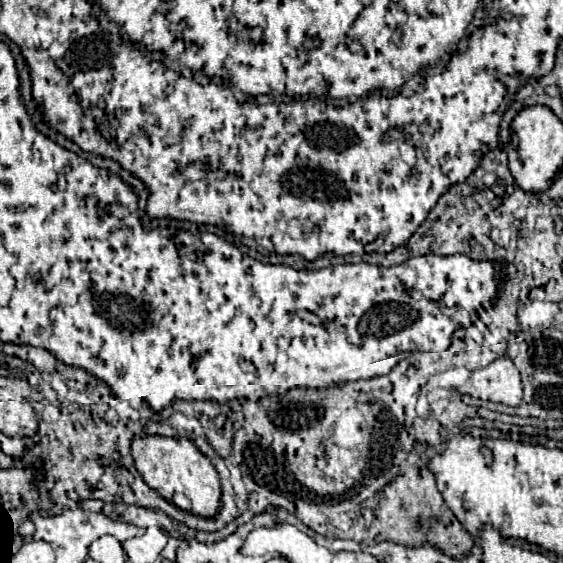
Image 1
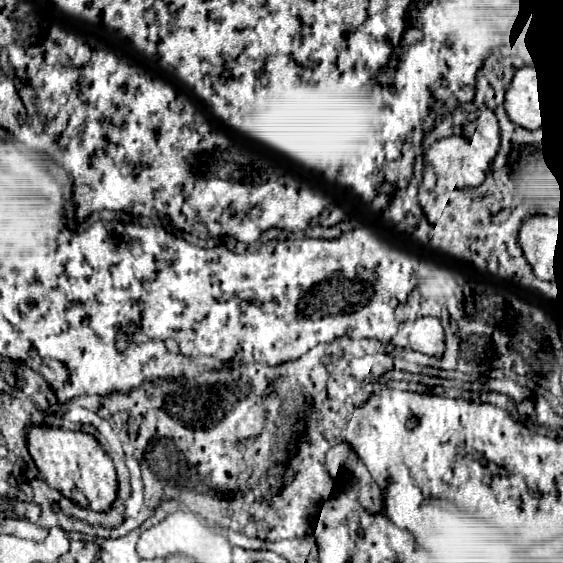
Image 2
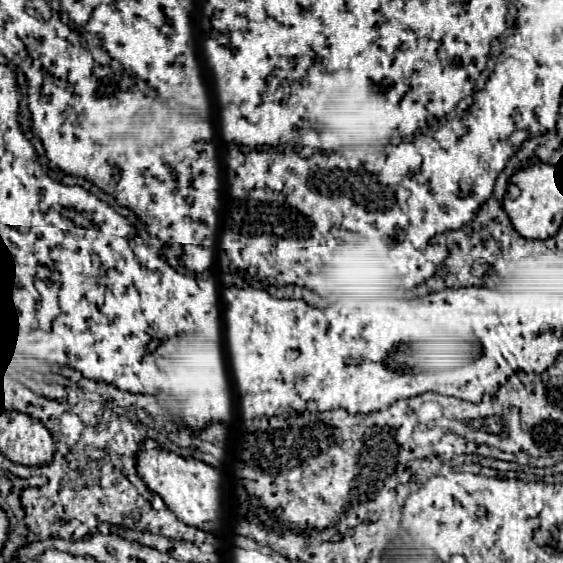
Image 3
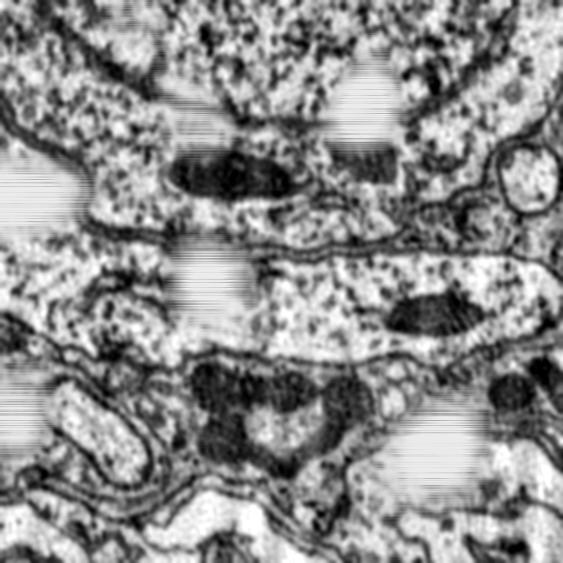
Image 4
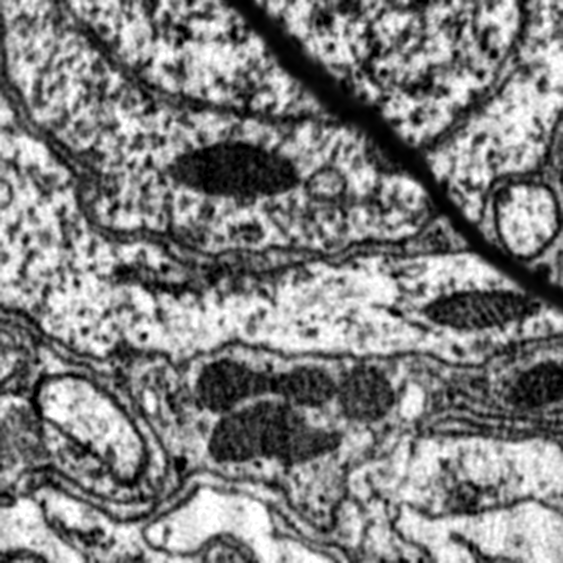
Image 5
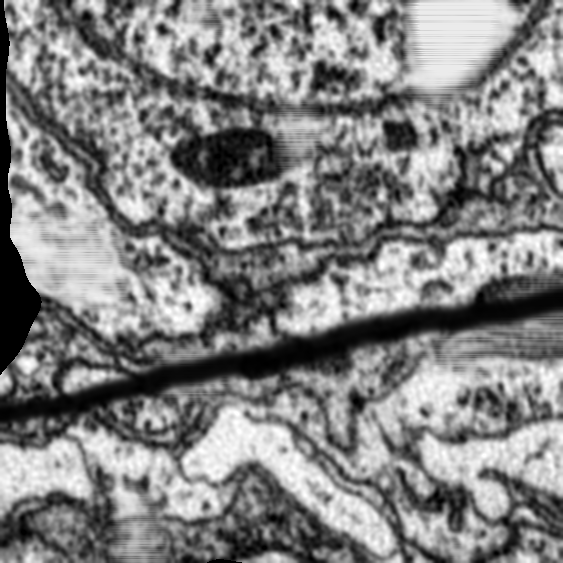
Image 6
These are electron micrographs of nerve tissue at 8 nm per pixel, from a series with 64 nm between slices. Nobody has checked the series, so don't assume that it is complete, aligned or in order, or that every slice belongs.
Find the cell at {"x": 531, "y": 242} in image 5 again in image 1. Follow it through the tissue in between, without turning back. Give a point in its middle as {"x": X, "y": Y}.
{"x": 544, "y": 141}

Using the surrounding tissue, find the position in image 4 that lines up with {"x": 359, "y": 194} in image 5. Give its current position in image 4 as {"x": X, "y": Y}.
{"x": 340, "y": 194}

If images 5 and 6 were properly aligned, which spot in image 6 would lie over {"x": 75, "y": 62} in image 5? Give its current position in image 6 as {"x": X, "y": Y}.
{"x": 81, "y": 54}

